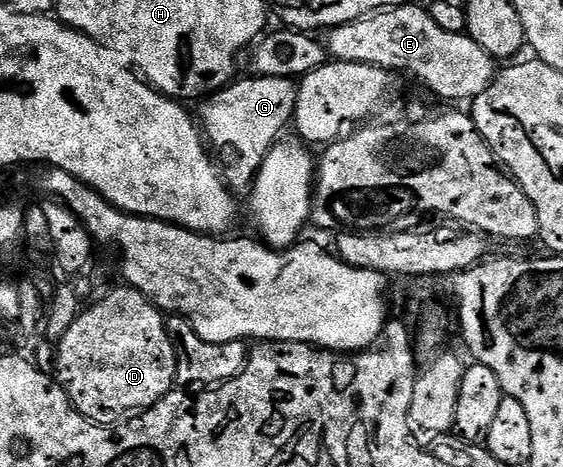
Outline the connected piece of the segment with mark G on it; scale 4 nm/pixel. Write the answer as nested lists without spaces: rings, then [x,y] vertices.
[[[263,75],[249,78],[239,78],[222,90],[207,94],[200,103],[201,130],[216,155],[218,150],[217,158],[220,160],[225,182],[234,193],[249,192],[266,154],[279,142],[283,134],[281,131],[291,126],[298,96],[298,83],[294,79]]]

